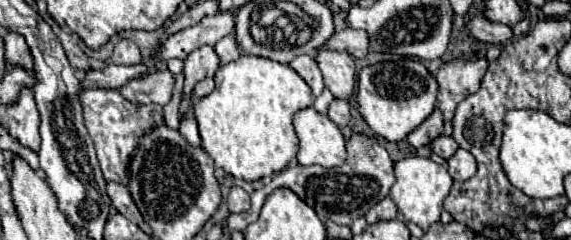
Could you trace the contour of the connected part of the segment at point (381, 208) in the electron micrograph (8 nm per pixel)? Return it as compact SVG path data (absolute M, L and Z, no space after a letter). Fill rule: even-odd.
M386 196L382 202L378 202L376 206L372 206L364 218L366 218L368 224L374 224L374 222L378 222L378 220L392 220L392 218L396 218L396 216L398 216L396 204L392 202L390 196Z

